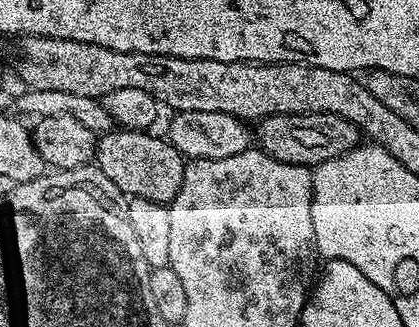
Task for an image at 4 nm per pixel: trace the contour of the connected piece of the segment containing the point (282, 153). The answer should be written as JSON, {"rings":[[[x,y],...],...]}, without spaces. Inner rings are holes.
{"rings":[[[275,114],[259,119],[257,126],[260,127],[255,127],[254,138],[259,149],[274,160],[309,168],[357,149],[362,142],[361,130],[337,114]]]}

